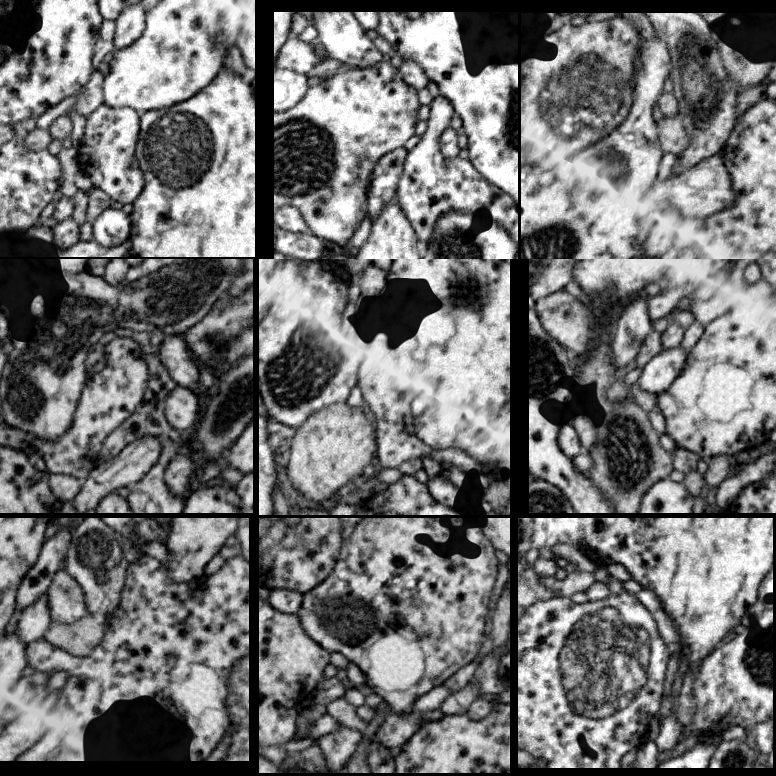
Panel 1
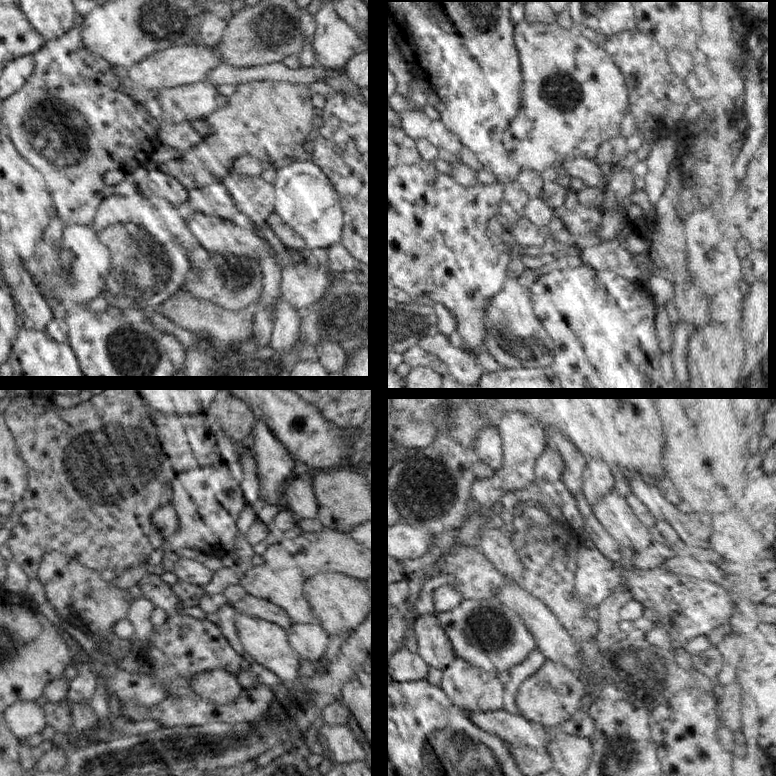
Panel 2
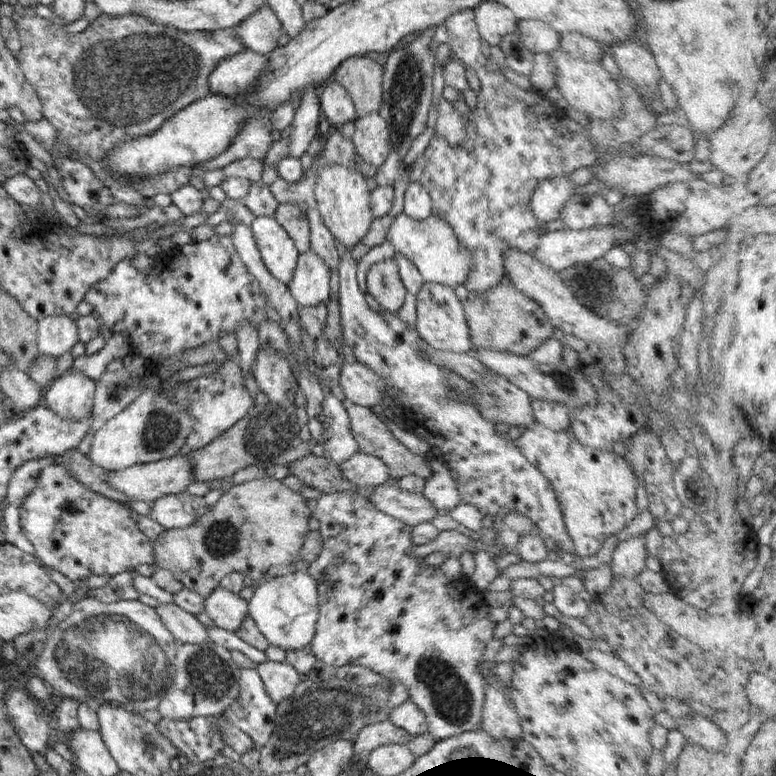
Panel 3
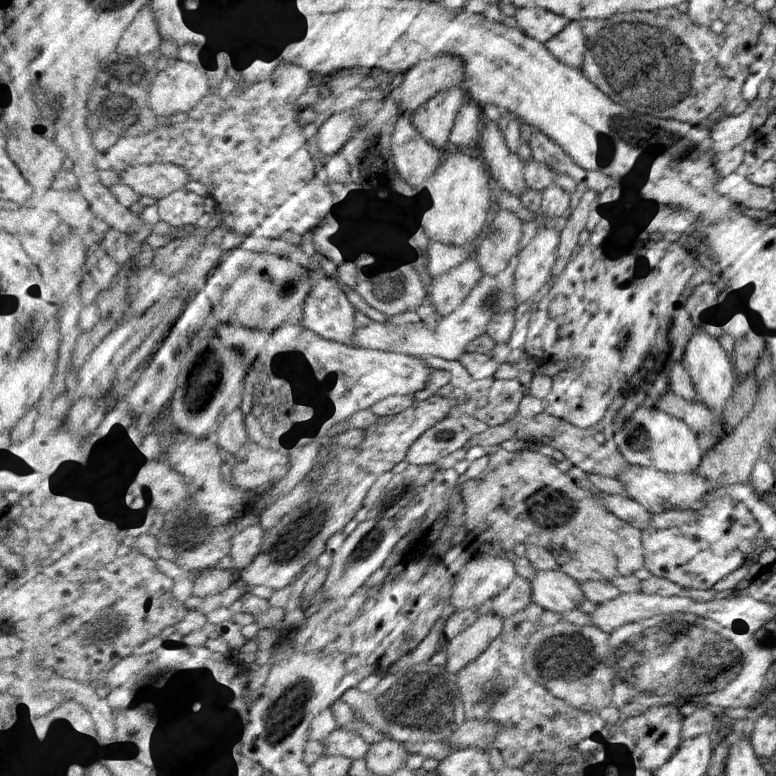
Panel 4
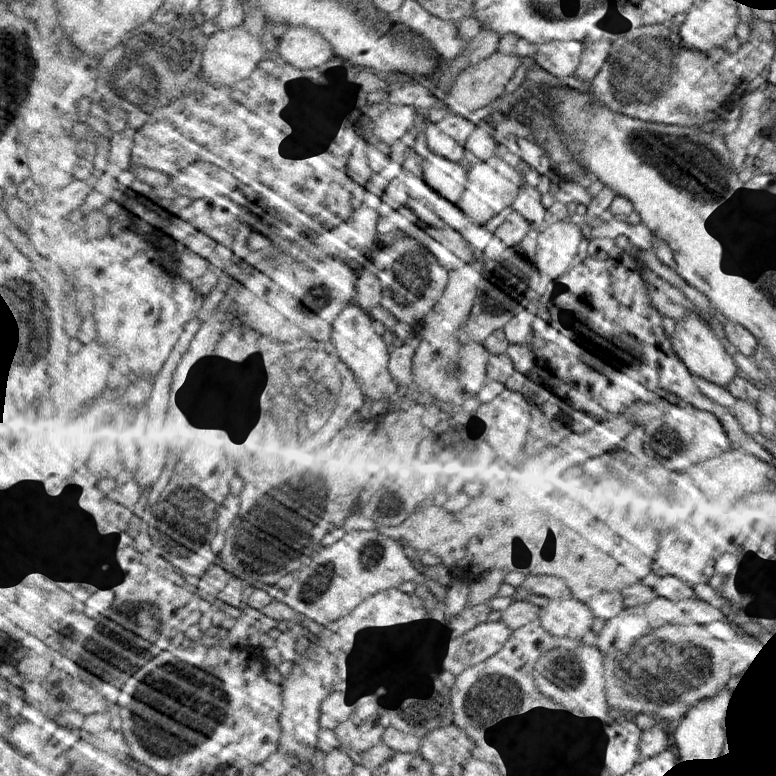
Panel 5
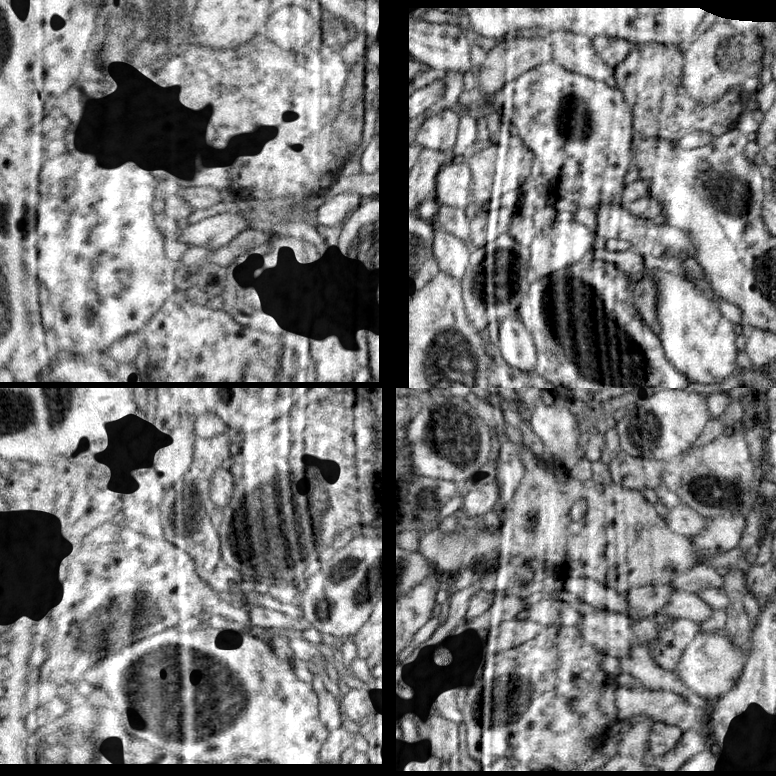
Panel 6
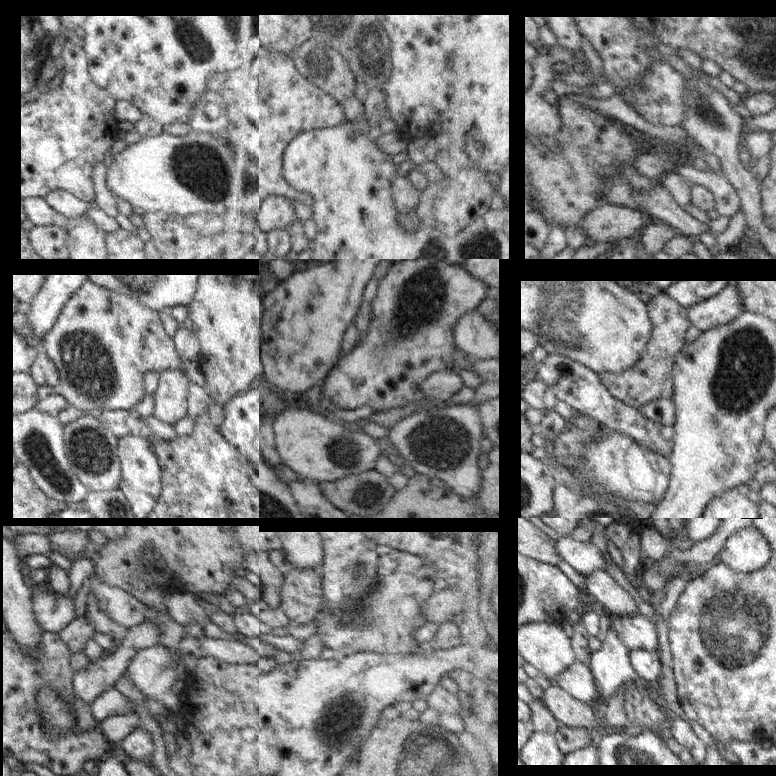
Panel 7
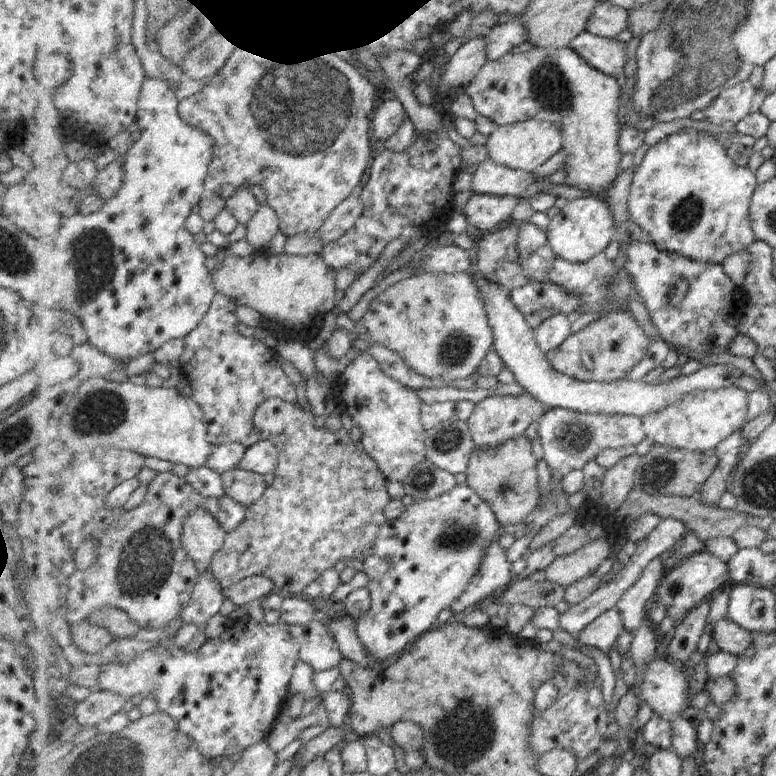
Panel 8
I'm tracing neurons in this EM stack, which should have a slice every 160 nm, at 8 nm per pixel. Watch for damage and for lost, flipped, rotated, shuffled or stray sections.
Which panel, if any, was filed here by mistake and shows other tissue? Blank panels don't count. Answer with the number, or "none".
1

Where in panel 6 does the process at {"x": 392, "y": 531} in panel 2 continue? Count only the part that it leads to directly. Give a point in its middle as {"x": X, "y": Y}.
{"x": 452, "y": 185}

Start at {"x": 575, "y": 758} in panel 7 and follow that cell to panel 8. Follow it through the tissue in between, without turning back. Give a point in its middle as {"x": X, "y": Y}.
{"x": 513, "y": 340}

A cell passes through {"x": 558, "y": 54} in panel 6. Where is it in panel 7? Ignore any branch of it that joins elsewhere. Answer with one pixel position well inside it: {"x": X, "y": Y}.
{"x": 720, "y": 311}

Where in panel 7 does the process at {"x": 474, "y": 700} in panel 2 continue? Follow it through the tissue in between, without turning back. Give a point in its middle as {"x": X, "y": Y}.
{"x": 171, "y": 402}

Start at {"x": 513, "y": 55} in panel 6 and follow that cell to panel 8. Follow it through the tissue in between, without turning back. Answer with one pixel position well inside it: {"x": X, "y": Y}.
{"x": 557, "y": 14}

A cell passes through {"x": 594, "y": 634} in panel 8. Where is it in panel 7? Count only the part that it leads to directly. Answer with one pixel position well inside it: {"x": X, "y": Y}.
{"x": 231, "y": 651}

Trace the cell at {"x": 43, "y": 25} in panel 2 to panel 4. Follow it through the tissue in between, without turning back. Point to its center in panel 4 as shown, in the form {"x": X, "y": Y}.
{"x": 710, "y": 371}

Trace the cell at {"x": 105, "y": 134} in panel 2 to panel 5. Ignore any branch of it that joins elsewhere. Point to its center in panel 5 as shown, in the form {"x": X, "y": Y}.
{"x": 692, "y": 550}

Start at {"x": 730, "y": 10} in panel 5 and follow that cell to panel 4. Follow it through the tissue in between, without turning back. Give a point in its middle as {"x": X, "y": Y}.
{"x": 706, "y": 2}

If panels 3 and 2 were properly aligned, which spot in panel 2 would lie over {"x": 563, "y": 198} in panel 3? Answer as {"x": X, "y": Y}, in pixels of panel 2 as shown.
{"x": 593, "y": 591}

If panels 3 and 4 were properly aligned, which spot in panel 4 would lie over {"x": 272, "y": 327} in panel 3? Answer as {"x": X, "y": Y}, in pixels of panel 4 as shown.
{"x": 519, "y": 344}

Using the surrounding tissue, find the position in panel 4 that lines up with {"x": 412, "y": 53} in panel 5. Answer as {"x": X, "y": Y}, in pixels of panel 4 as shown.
{"x": 385, "y": 38}

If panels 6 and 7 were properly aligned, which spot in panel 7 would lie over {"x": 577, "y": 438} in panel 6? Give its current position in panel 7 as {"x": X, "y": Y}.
{"x": 435, "y": 442}

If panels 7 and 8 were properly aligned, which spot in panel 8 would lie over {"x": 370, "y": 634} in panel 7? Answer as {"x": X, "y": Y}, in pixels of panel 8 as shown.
{"x": 146, "y": 621}

